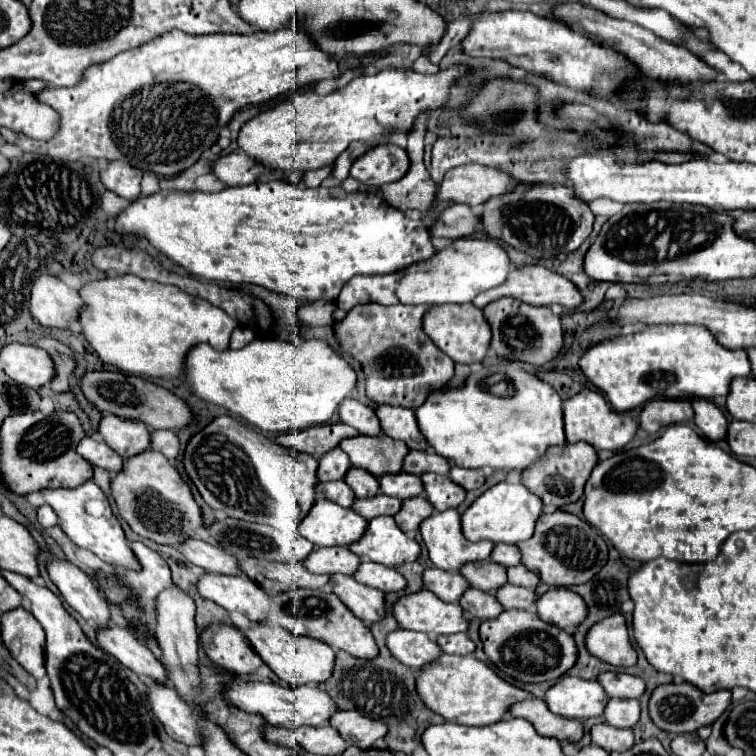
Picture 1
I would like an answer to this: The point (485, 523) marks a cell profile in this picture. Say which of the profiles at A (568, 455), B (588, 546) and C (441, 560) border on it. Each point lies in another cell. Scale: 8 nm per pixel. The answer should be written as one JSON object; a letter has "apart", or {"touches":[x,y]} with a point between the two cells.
{"A":{"touches":[535,494]},"B":{"touches":[534,529]},"C":{"touches":[468,539]}}

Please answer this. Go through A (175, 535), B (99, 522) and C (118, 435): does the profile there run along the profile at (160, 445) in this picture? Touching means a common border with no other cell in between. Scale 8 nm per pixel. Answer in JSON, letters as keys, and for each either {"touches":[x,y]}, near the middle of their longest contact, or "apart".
{"A":{"touches":[163,455]},"B":"apart","C":{"touches":[150,438]}}

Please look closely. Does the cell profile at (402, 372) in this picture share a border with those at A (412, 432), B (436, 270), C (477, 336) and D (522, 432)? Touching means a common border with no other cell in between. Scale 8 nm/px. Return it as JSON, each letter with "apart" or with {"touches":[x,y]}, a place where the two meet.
{"A":{"touches":[396,404]},"B":{"touches":[391,304]},"C":{"touches":[434,341]},"D":{"touches":[428,395]}}

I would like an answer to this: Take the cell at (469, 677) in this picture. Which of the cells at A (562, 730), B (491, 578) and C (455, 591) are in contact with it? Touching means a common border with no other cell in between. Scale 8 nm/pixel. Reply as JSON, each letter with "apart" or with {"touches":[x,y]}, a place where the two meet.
{"A":{"touches":[518,702]},"B":"apart","C":"apart"}

